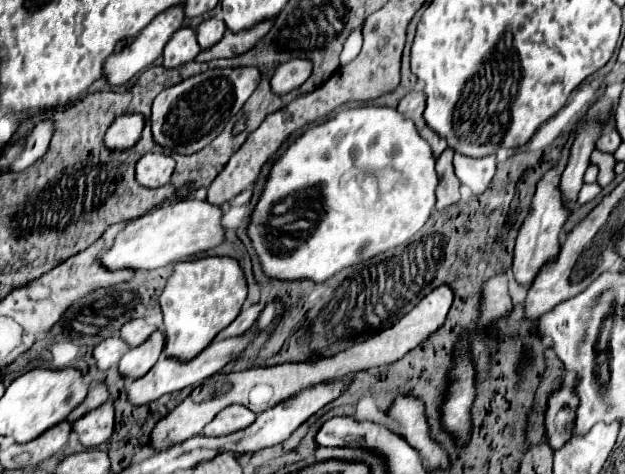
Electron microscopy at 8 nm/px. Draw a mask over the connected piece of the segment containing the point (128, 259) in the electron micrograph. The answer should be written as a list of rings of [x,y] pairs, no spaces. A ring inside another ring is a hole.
[[[187,199],[181,203],[161,207],[153,213],[147,213],[127,223],[127,227],[121,229],[113,239],[113,245],[97,255],[97,261],[109,271],[119,269],[151,271],[179,261],[187,261],[207,249],[221,245],[221,241],[223,241],[221,209],[213,207],[209,201]]]

